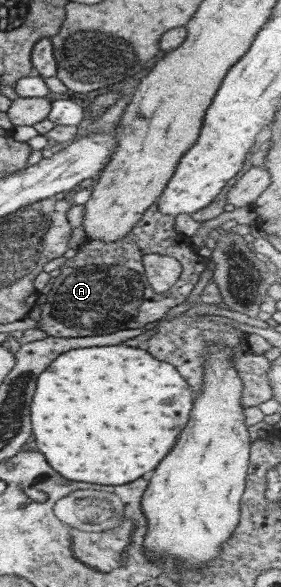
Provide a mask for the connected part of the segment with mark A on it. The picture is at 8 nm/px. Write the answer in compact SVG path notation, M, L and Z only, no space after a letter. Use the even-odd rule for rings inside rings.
M157 202L152 203L142 213L142 218L130 230L130 233L122 236L116 242L100 242L100 240L86 240L78 246L77 253L58 268L58 276L54 277L50 290L45 295L45 301L50 310L48 316L54 322L60 322L64 326L74 326L80 330L86 330L85 336L102 336L112 334L116 330L128 330L128 328L141 328L148 322L161 319L170 307L184 302L184 299L192 292L194 284L198 282L200 272L204 270L207 259L193 251L193 244L189 236L184 236L174 231L174 216L160 214ZM146 254L158 254L170 256L181 264L181 276L168 288L167 292L155 294L146 280L141 263L142 256Z

